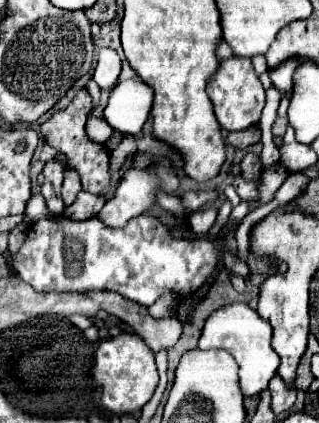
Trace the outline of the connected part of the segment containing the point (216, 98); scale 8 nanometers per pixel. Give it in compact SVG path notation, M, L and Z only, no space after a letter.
M230 57L220 61L216 73L208 81L208 97L214 105L220 127L224 127L226 131L242 131L260 121L260 113L264 107L264 87L248 57Z

